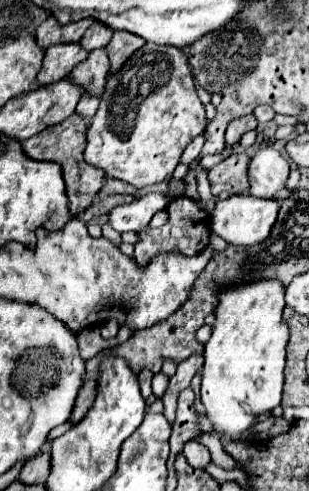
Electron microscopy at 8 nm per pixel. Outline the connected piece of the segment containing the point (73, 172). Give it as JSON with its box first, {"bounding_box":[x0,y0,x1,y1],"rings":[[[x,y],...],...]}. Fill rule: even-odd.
{"bounding_box":[22,113,104,215],"rings":[[[74,113],[70,119],[66,119],[66,123],[58,123],[58,127],[50,127],[50,131],[44,131],[42,135],[34,135],[26,143],[22,143],[22,151],[30,159],[54,161],[62,167],[66,195],[68,195],[68,209],[72,215],[78,215],[84,209],[88,209],[94,197],[98,195],[100,187],[104,185],[104,173],[84,161],[84,129],[86,129],[84,119]]]}

